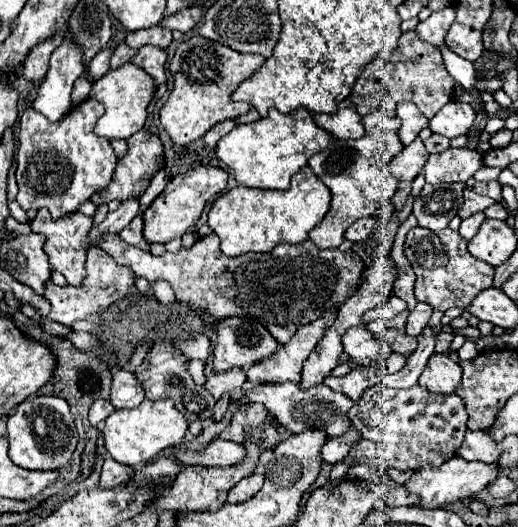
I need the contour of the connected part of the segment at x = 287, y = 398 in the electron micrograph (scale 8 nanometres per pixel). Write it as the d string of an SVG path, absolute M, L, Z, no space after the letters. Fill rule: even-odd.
M283 382L283 384L257 384L249 394L247 400L263 404L283 426L287 426L287 430L291 430L293 434L303 432L303 430L311 430L311 428L319 428L325 430L329 438L333 436L341 436L351 428L351 420L347 416L347 412L351 410L351 406L355 404L351 398L347 398L341 392L333 392L329 386L319 384L319 386L311 386L311 388L299 388L297 382Z

